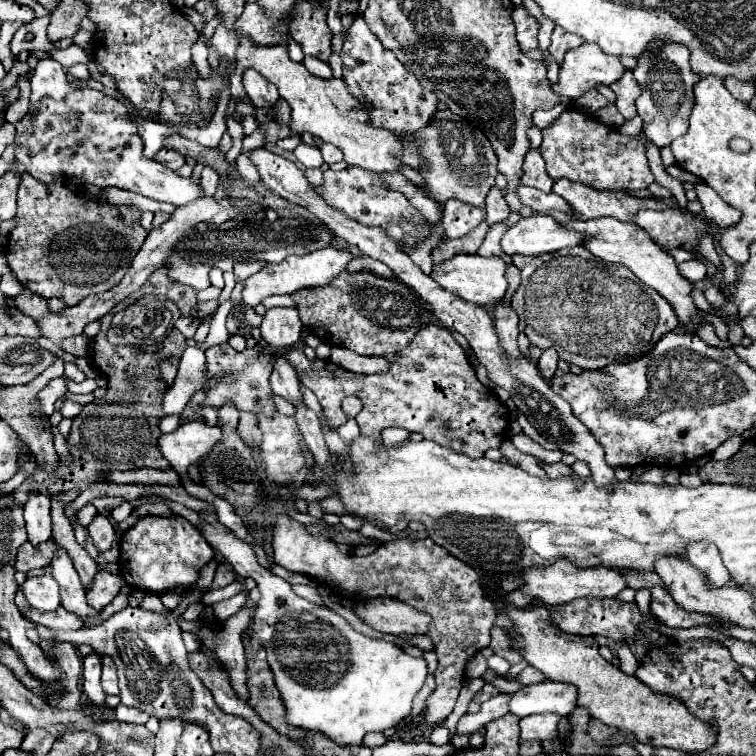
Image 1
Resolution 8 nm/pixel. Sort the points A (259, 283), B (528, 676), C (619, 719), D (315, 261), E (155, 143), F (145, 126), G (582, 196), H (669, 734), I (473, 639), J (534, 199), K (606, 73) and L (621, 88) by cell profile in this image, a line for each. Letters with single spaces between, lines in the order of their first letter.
A D
B
C H
E F
G
I
J
K
L

